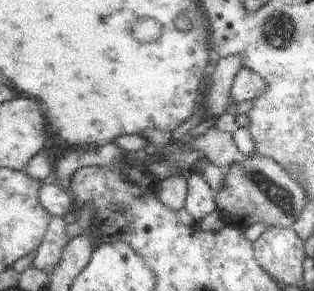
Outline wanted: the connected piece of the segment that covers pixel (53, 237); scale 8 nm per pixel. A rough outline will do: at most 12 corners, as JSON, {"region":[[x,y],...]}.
{"region":[[52,216],[33,264],[50,275],[70,241],[68,220]]}

